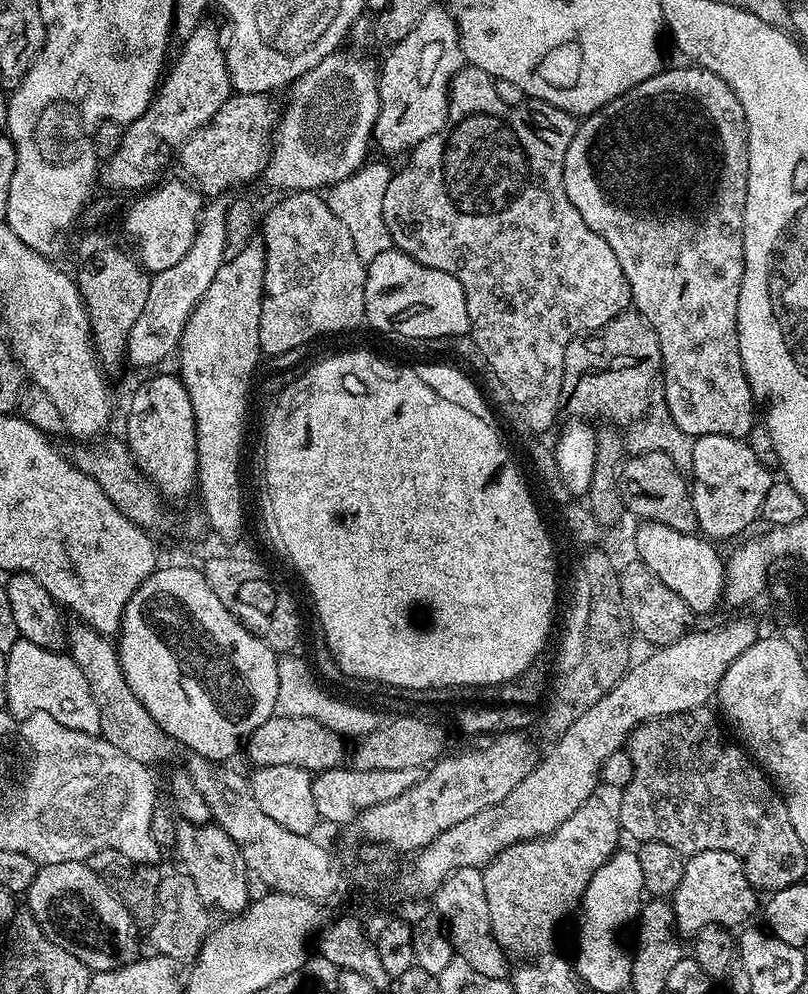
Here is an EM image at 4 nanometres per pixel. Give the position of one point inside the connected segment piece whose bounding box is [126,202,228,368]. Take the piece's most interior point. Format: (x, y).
(173, 294)

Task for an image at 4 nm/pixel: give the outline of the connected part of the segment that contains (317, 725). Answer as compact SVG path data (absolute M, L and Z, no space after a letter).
M272 715L258 730L250 733L246 741L248 760L252 766L298 766L310 773L324 772L327 768L339 768L345 763L345 737L323 725L319 718L310 715L304 717L278 717Z

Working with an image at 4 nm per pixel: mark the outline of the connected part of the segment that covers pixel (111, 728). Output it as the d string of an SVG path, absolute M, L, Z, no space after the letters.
M76 622L73 625L68 628L66 652L72 657L78 670L82 670L86 683L90 686L94 703L98 705L99 735L103 736L106 742L110 742L110 746L118 746L122 754L134 758L134 762L142 762L149 766L164 764L167 760L174 759L176 755L181 755L180 743L170 738L166 730L162 730L162 726L158 726L158 722L150 718L146 706L142 706L134 690L130 690L126 682L126 674L120 665L117 647L109 640L109 637L96 632L89 624Z

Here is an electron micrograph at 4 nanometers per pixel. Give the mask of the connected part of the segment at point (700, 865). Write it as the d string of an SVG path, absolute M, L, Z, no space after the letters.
M722 850L697 852L685 859L682 882L678 882L670 897L676 919L674 927L677 933L695 934L702 926L711 924L720 924L729 930L735 929L735 924L747 925L751 921L748 919L758 912L756 896L757 889L746 878L746 870L737 856Z

